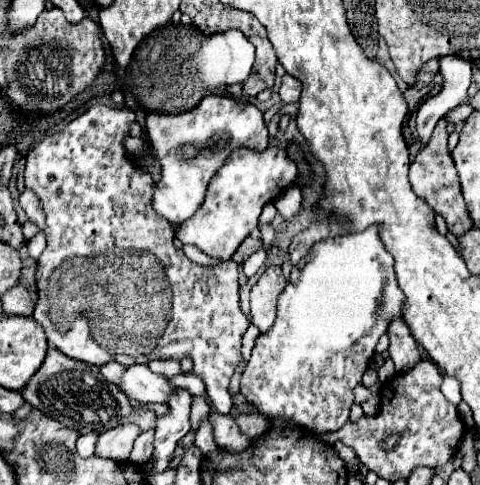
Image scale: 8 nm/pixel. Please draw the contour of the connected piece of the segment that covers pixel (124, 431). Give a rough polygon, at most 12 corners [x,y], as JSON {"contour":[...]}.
{"contour":[[117,425],[99,435],[95,455],[127,461],[141,429]]}

